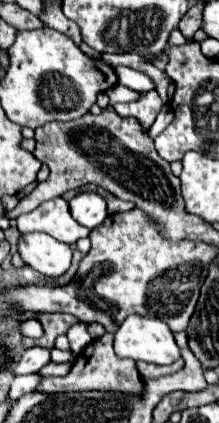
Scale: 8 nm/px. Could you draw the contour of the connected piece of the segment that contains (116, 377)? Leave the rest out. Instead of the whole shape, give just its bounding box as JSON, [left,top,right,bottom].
[36,332,142,394]

